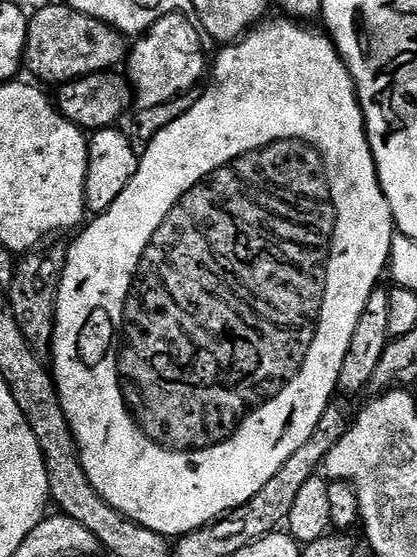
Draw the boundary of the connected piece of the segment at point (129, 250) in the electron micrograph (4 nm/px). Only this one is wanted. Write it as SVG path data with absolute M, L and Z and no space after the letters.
M282 19L275 20L272 24L260 23L235 43L226 45L220 51L223 53L213 60L213 67L209 72L211 85L207 89L205 87L202 89L197 106L181 114L177 122L165 126L165 130L161 130L157 138L149 141L144 147L147 149L142 149L139 157L139 169L133 174L129 186L121 190L117 202L113 202L113 206L98 213L92 219L95 221L91 225L88 223L78 233L80 236L76 238L75 245L67 248L67 265L63 267L63 277L57 294L55 343L51 346L50 355L55 356L55 368L53 367L55 386L59 390L59 401L65 410L65 418L69 422L72 434L75 435L75 445L79 447L79 461L85 466L85 474L93 490L97 490L97 494L105 498L105 502L109 502L113 510L117 510L122 516L128 516L133 522L168 538L178 538L184 536L186 532L204 528L206 524L212 524L214 520L218 520L227 512L249 502L249 498L253 498L253 494L260 492L265 482L269 482L269 478L273 478L273 474L277 474L277 470L281 470L281 466L285 466L285 462L289 462L289 458L293 458L293 454L301 450L305 442L309 442L313 430L317 430L317 422L321 422L321 414L325 414L325 410L332 403L331 395L336 395L341 362L345 362L349 342L353 342L353 330L357 330L357 318L361 318L361 310L365 310L365 302L369 302L369 294L373 294L375 289L380 287L382 280L379 279L388 271L391 259L391 238L397 232L395 221L391 218L391 207L385 198L383 188L379 185L379 175L375 169L375 159L367 137L367 123L363 121L363 108L359 105L359 93L355 90L355 79L347 69L347 63L339 56L339 51L336 50L330 36L322 31L319 31L320 33L310 32L307 29L310 27L294 19Z

